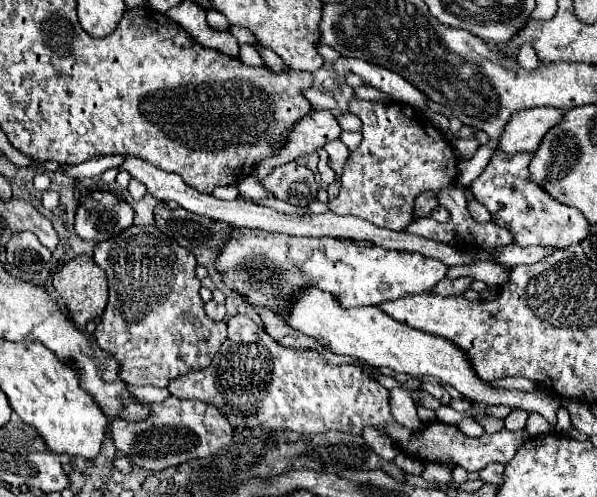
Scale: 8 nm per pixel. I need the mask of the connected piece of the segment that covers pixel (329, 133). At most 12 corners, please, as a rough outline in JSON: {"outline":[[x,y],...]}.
{"outline":[[313,111],[295,125],[287,145],[261,161],[253,175],[317,153],[339,139],[329,111]]}

